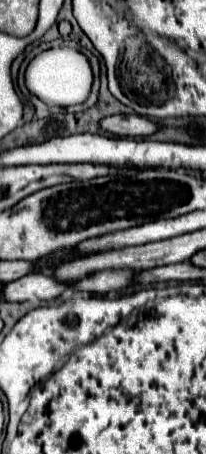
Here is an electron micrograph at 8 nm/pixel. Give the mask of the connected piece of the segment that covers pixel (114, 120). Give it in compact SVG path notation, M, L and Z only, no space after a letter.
M131 113L131 115L111 115L101 121L101 127L119 137L149 137L161 129L159 123Z

